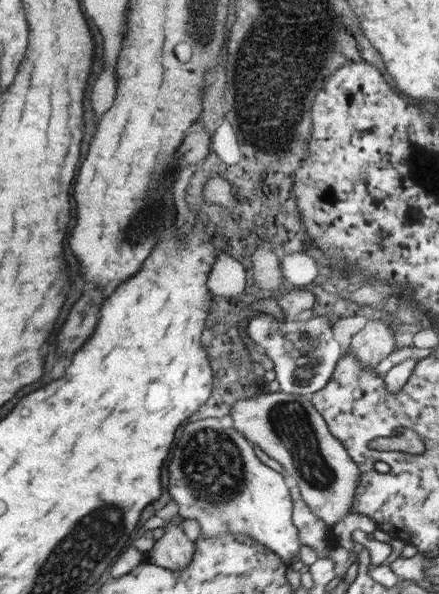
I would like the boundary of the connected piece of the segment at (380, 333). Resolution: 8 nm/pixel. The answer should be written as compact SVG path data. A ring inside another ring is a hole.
M370 320L357 334L353 335L347 352L355 355L366 369L373 369L394 351L397 338L385 322Z

